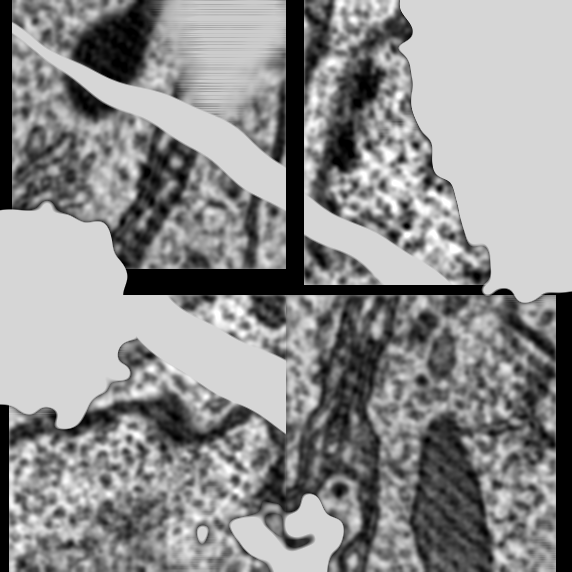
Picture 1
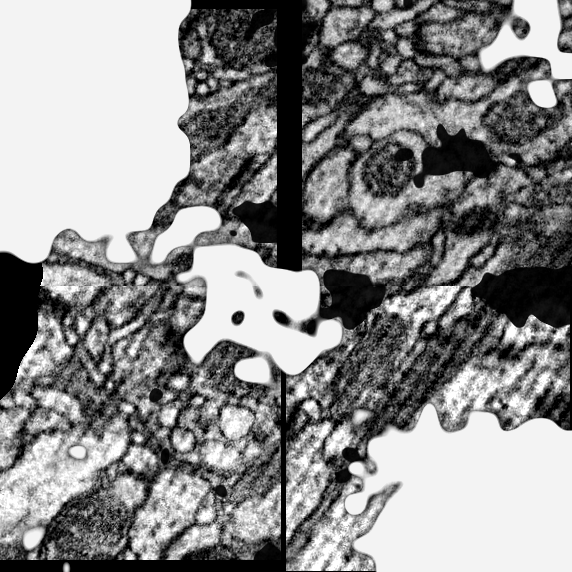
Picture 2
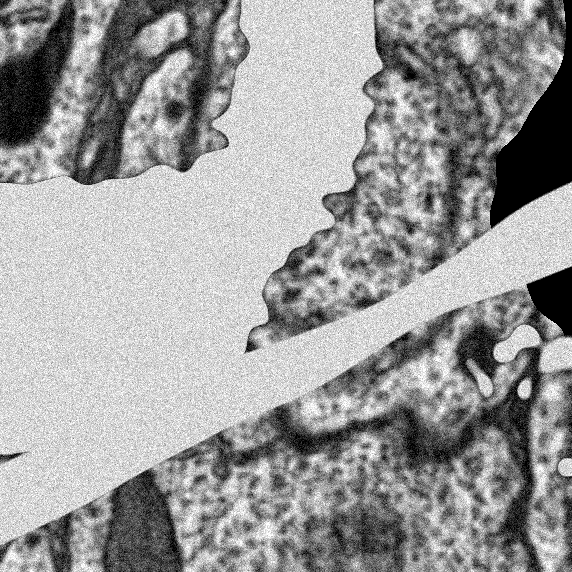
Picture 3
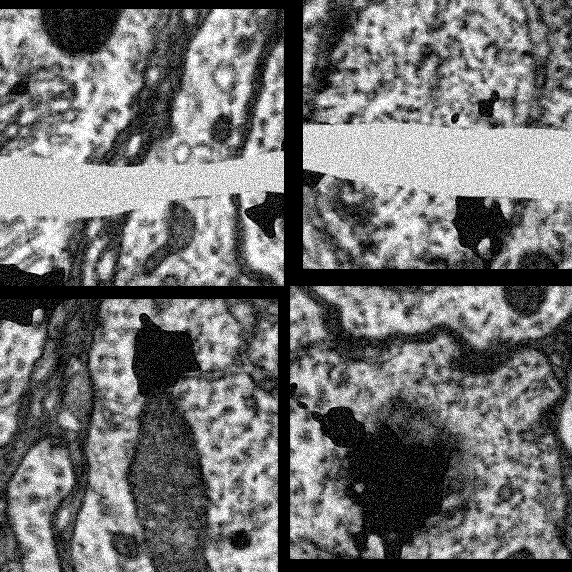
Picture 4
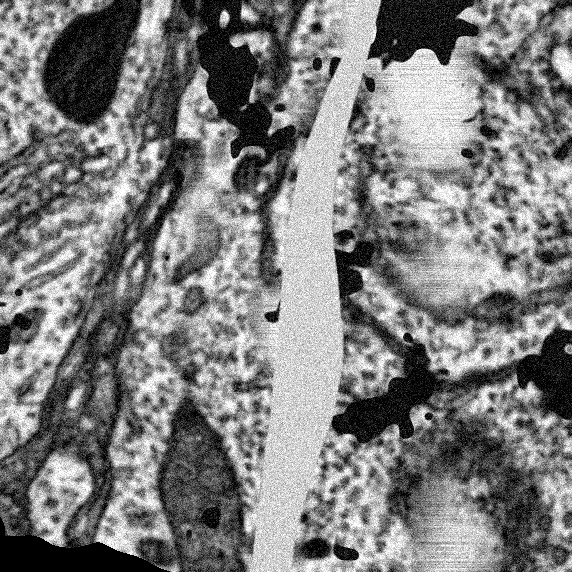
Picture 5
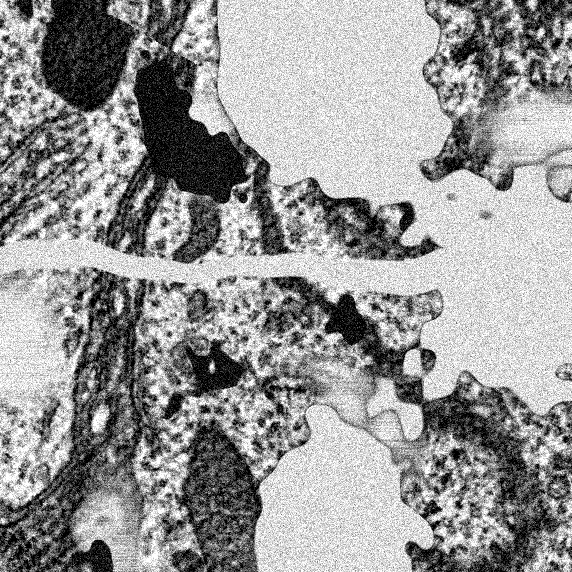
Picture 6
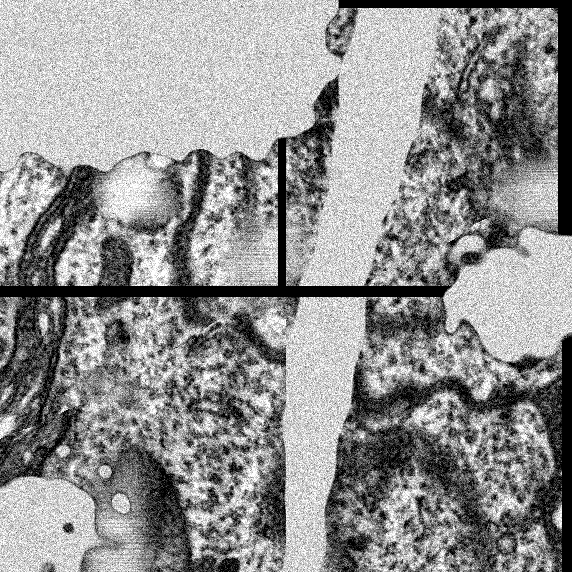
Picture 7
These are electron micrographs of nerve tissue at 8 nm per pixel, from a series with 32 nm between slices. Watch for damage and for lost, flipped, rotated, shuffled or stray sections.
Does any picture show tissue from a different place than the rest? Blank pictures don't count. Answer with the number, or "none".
2

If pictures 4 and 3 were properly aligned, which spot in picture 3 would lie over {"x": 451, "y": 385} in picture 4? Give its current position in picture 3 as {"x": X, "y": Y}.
{"x": 412, "y": 470}

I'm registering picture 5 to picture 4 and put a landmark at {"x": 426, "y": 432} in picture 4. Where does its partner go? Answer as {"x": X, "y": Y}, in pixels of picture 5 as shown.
{"x": 488, "y": 477}

